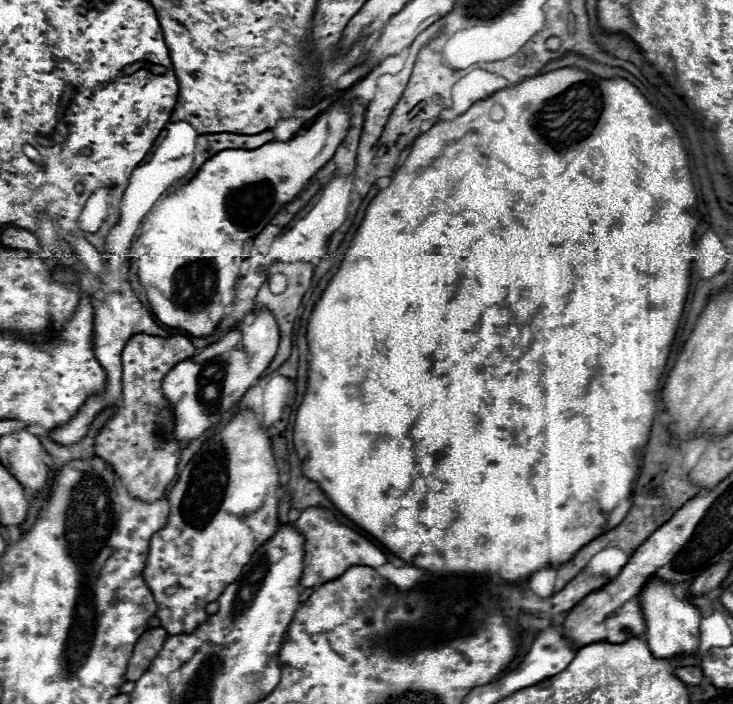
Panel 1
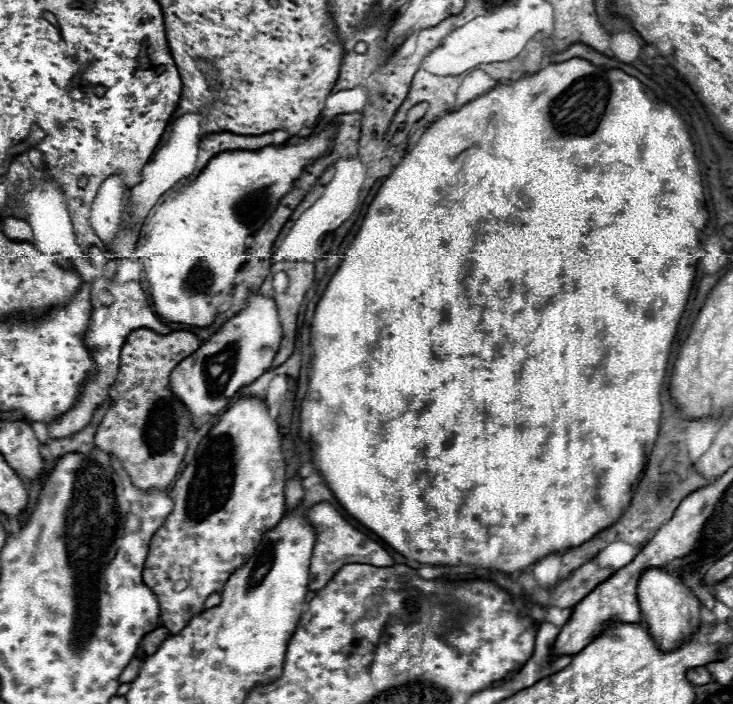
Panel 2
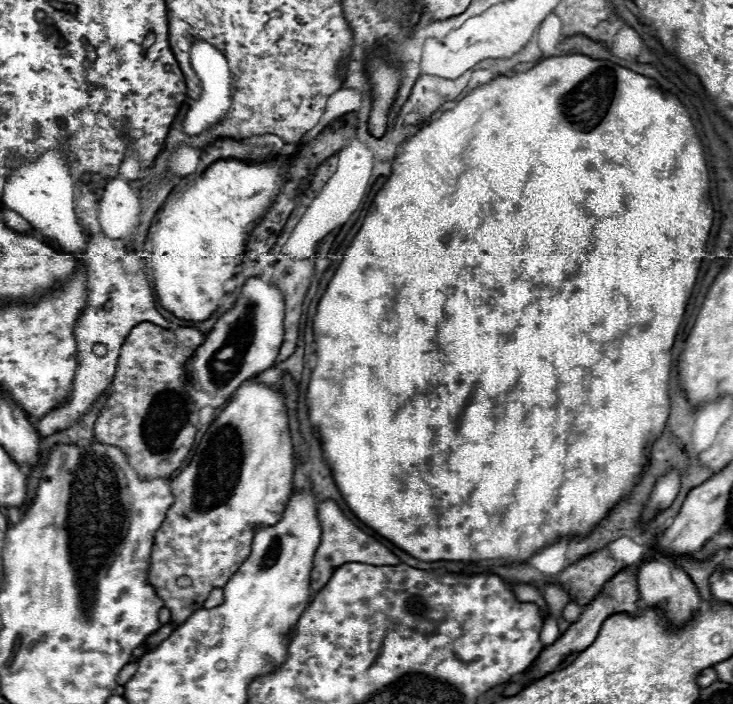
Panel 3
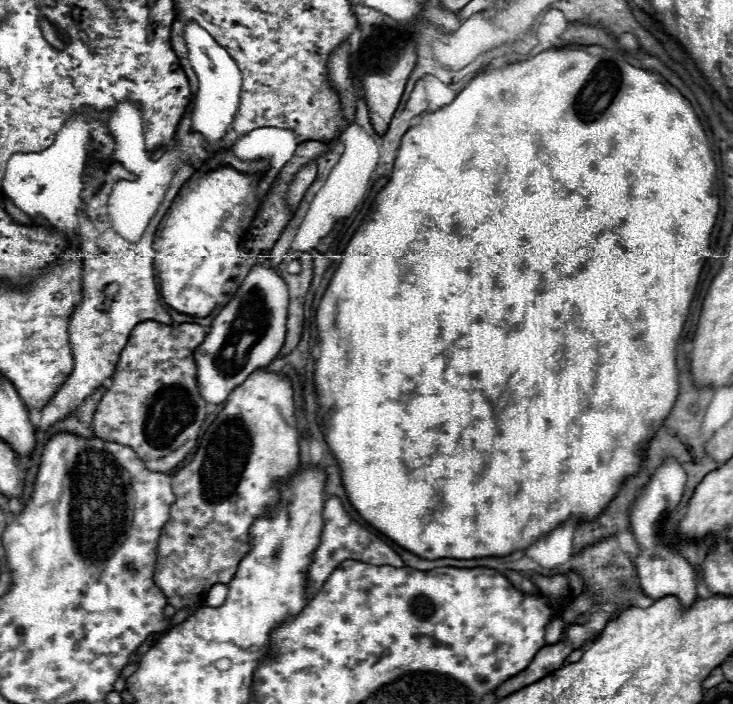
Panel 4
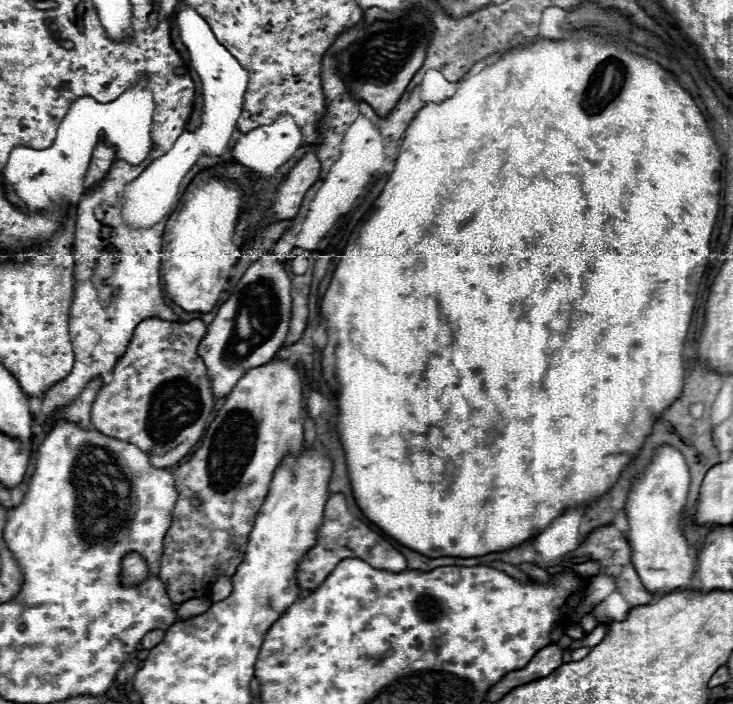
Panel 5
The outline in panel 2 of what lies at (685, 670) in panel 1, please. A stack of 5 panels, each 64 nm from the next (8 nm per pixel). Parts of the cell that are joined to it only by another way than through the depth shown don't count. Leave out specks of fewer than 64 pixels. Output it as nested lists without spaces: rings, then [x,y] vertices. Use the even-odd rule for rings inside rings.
[[[698,666],[698,668],[688,670],[688,672],[686,672],[686,678],[688,678],[692,684],[696,684],[696,686],[700,686],[700,684],[708,684],[708,682],[712,680],[710,672],[708,672],[704,666]]]

